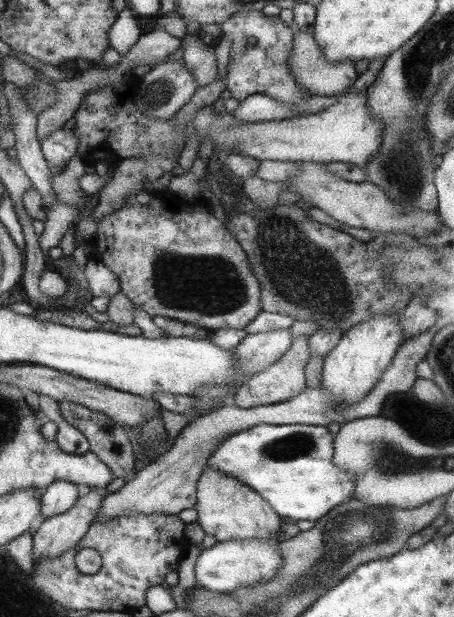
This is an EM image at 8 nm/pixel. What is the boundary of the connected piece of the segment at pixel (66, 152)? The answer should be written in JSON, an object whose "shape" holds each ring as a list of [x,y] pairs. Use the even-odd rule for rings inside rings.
{"shape":[[[64,126],[41,140],[41,150],[48,166],[66,166],[78,151],[78,137],[73,129],[64,129]]]}

